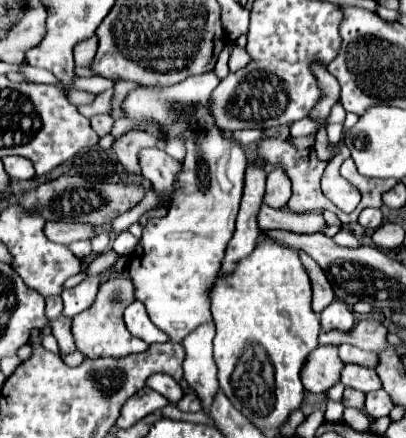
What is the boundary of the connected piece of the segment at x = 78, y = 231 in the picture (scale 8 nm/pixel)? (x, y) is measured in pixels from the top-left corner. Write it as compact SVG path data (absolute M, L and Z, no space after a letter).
M46 223L44 231L52 243L60 245L70 245L74 241L90 241L96 237L96 227L84 223Z

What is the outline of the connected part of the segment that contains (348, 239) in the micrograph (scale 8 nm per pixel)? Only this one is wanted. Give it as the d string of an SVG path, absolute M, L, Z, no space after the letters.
M342 229L340 233L336 233L336 235L332 237L332 241L334 241L336 245L342 245L342 247L358 247L358 245L360 245L358 237L356 237L352 231L346 231L346 229Z

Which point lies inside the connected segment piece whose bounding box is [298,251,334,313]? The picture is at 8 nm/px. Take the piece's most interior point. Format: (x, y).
(323, 295)

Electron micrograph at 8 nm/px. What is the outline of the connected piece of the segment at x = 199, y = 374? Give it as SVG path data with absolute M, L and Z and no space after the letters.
M214 323L202 325L194 329L182 345L186 347L184 359L184 379L198 393L202 411L210 411L216 393L220 391L216 379L216 363L212 357L212 339L214 339Z

